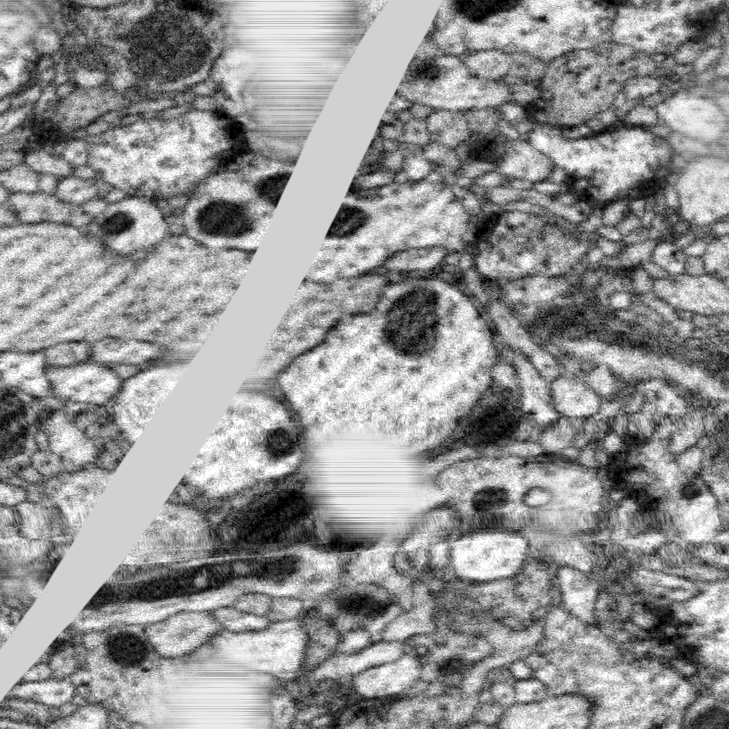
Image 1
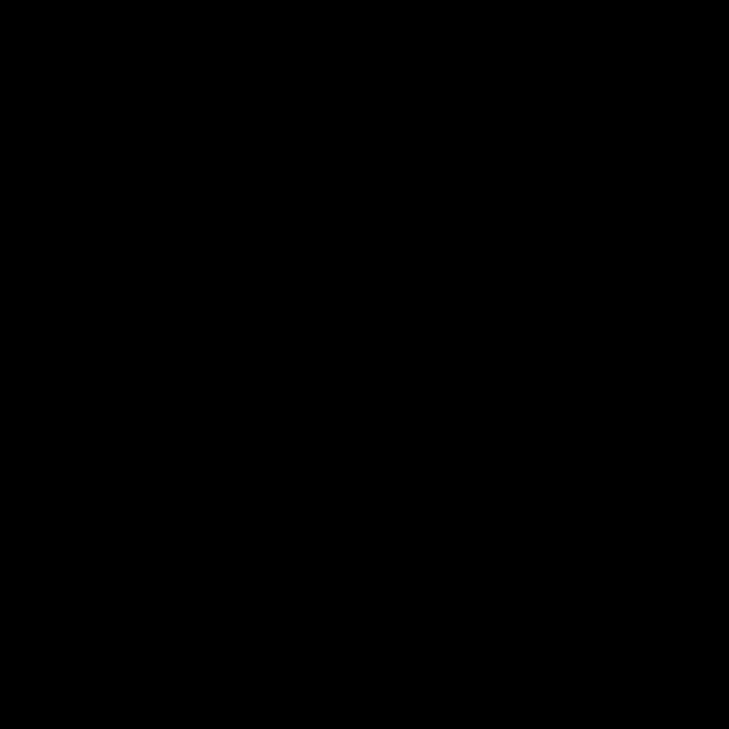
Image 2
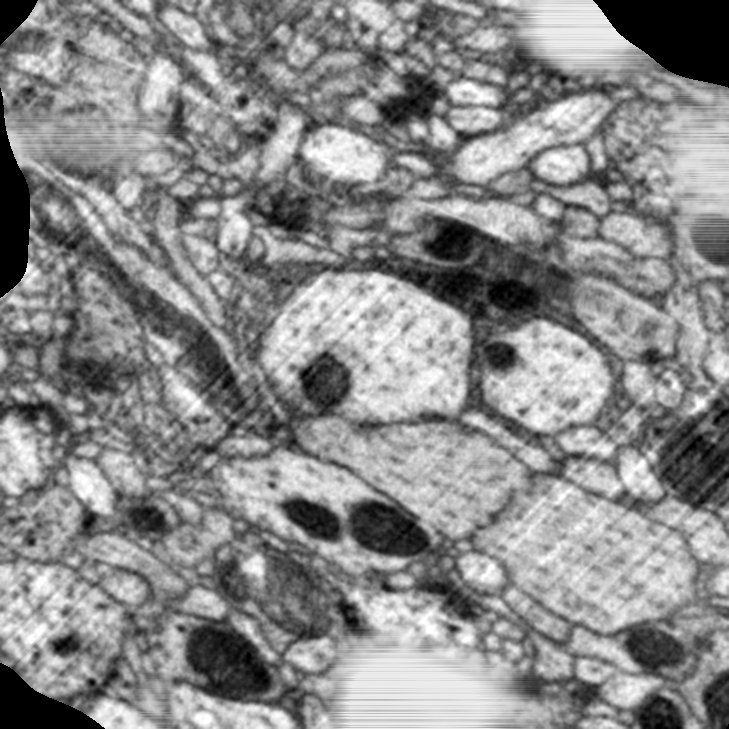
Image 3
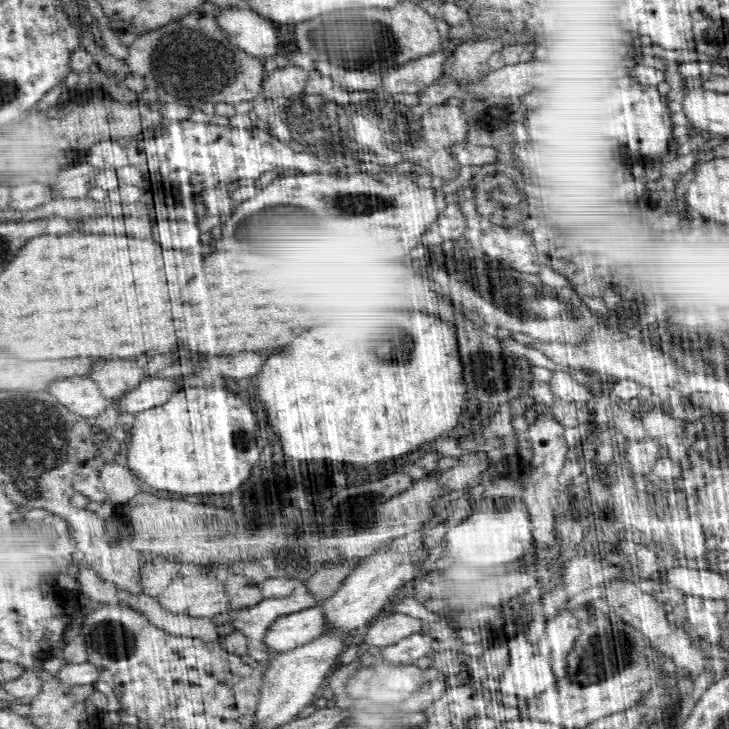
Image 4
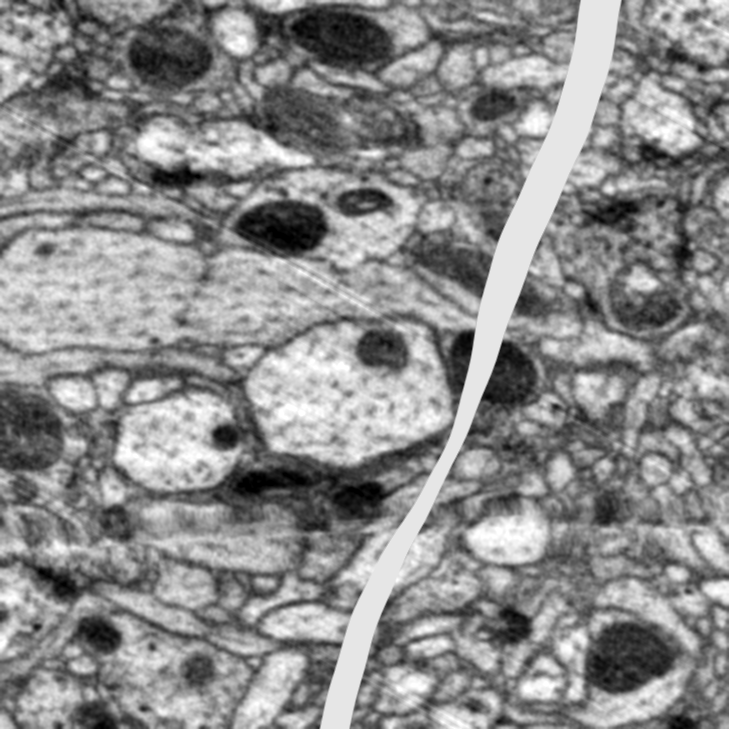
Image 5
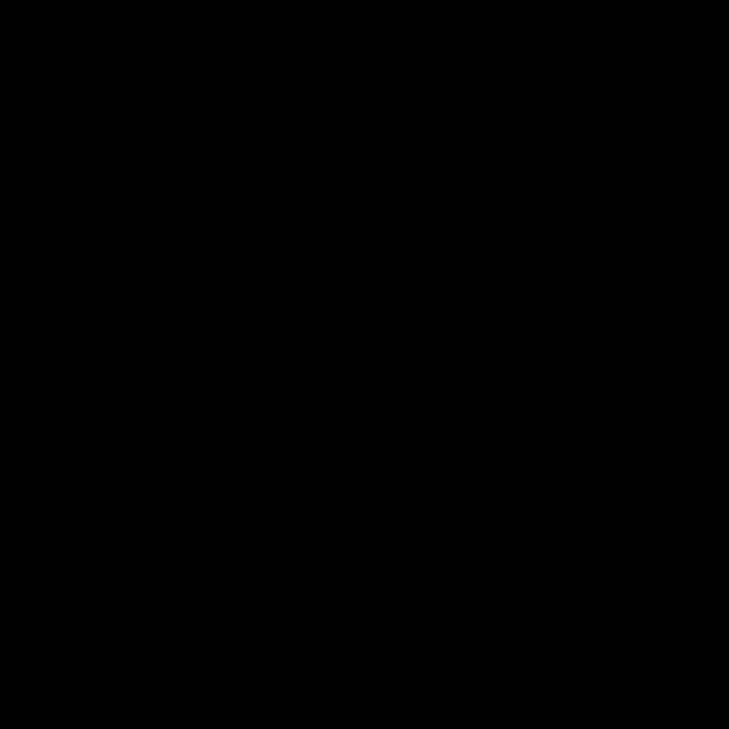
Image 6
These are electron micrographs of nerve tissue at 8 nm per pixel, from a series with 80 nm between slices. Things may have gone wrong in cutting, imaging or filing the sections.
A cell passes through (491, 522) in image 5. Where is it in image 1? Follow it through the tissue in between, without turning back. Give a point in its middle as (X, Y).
(478, 556)

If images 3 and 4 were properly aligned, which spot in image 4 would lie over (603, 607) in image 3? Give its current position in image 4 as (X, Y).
(40, 261)

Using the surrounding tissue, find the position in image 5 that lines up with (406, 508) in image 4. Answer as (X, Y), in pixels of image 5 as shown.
(397, 505)

